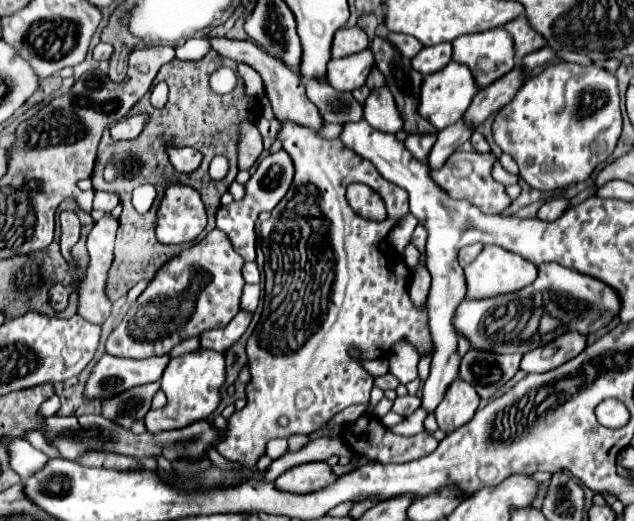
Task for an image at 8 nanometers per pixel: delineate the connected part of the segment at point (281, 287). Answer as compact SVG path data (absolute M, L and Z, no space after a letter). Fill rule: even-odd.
M282 122L278 132L278 140L282 140L284 150L290 154L296 166L294 184L290 192L280 200L280 204L272 210L268 222L260 224L260 240L264 250L264 274L266 274L266 294L264 294L264 312L260 316L258 326L250 334L246 342L248 354L248 368L250 368L250 382L246 384L248 404L242 412L234 412L228 420L228 432L224 440L218 440L220 432L206 424L194 422L182 430L158 432L158 434L132 434L132 430L124 430L122 426L114 424L112 420L102 418L100 414L88 416L52 416L46 418L46 432L52 438L52 446L60 450L62 458L76 460L82 452L88 450L104 450L134 458L154 458L164 456L170 462L186 458L194 460L200 458L210 446L216 448L226 460L240 462L252 474L258 474L256 462L266 454L266 444L272 438L290 438L292 434L312 434L322 428L332 416L342 412L352 404L366 404L370 390L374 386L374 376L368 374L360 362L354 362L348 356L350 346L358 346L362 350L362 360L374 360L388 356L394 342L406 340L410 342L420 356L432 354L434 344L428 330L428 310L416 308L408 294L410 270L404 264L404 258L398 258L390 248L386 236L390 228L408 214L408 193L388 180L378 176L374 164L346 148L340 138L326 140L308 128L298 128L296 124ZM352 182L362 182L372 186L384 198L388 220L386 222L372 222L358 218L354 210L350 210L344 194L346 186ZM280 416L288 416L288 428L280 428L276 422Z

